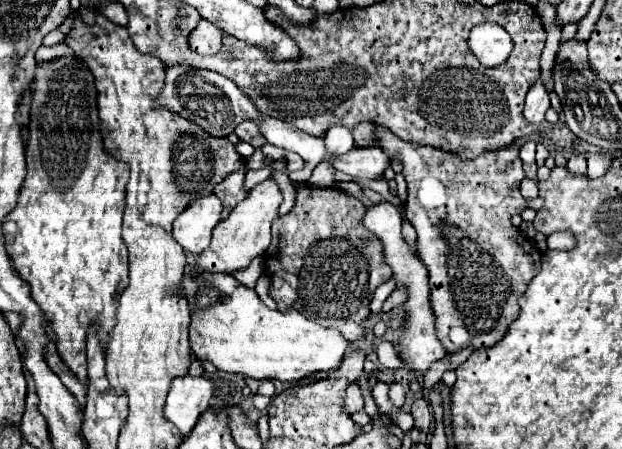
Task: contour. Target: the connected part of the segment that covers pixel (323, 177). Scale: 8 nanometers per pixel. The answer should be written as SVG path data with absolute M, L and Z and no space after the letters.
M327 161L317 165L311 179L309 179L309 183L313 187L331 187L331 183L333 183L333 165L329 165Z

